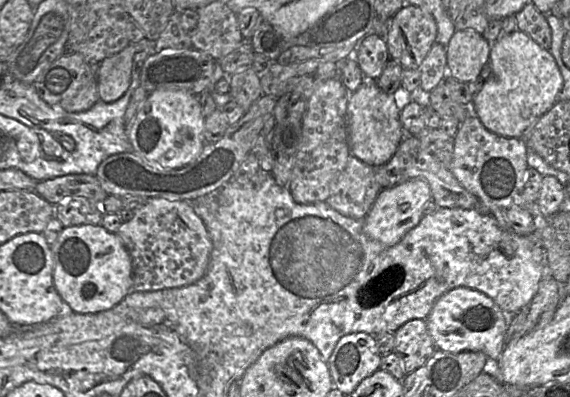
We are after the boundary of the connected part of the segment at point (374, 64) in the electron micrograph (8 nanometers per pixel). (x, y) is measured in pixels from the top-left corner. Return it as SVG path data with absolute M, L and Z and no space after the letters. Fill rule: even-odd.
M368 34L359 40L352 56L366 80L376 80L390 58L385 38L376 34Z

